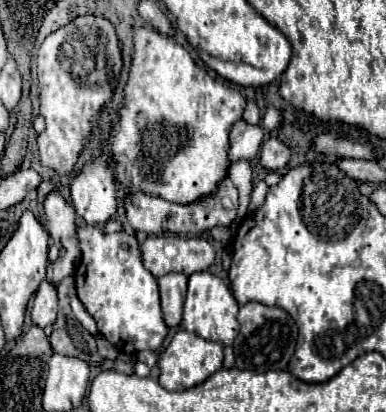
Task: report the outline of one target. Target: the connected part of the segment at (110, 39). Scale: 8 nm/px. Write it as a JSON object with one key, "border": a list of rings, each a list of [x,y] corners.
{"border":[[[98,16],[76,18],[42,42],[36,54],[36,66],[40,80],[40,114],[46,118],[46,130],[38,136],[40,162],[58,174],[70,174],[94,126],[94,116],[110,100],[120,76],[122,58],[114,26]]]}

